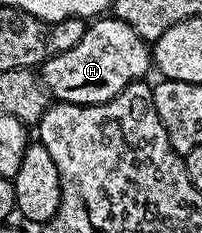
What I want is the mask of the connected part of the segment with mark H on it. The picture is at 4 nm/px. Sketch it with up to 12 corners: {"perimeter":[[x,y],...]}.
{"perimeter":[[97,17],[39,78],[56,102],[99,105],[151,71],[127,21]]}

